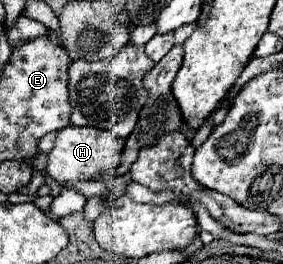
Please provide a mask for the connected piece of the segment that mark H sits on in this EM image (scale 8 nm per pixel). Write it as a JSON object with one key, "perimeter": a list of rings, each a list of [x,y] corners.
{"perimeter":[[[65,127],[57,133],[55,147],[47,153],[47,175],[57,183],[77,181],[77,179],[93,179],[97,173],[111,171],[119,165],[123,151],[123,139],[107,133],[105,129],[95,127]]]}

